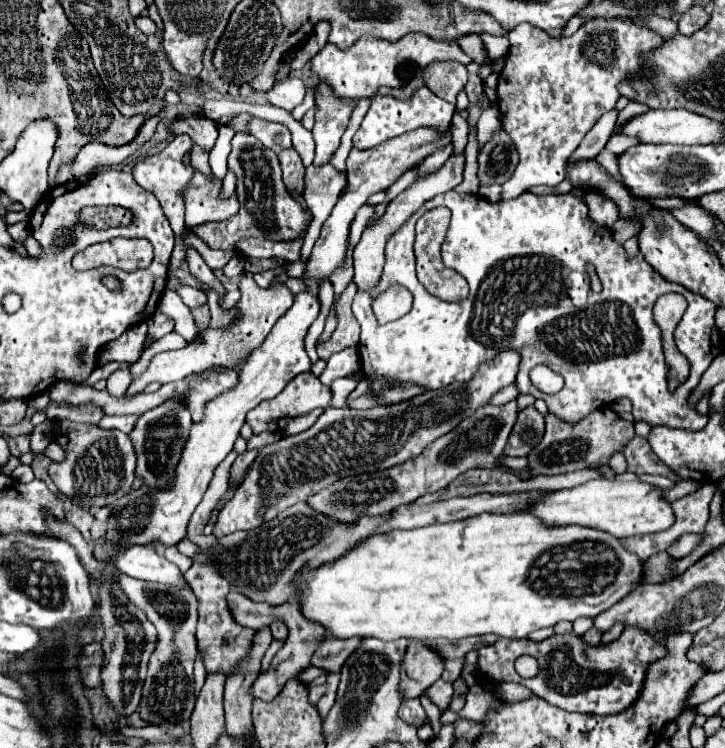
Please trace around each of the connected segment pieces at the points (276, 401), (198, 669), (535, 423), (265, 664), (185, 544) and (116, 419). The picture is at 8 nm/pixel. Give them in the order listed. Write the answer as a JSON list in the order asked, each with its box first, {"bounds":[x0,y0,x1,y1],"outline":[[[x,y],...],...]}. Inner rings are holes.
[{"bounds":[247,372,331,434],"outline":[[[305,372],[305,374],[299,374],[295,376],[283,390],[279,396],[271,398],[271,400],[265,400],[261,402],[259,406],[255,406],[249,414],[247,414],[247,424],[253,428],[253,434],[259,434],[259,432],[281,432],[287,424],[287,420],[295,418],[295,416],[301,416],[301,414],[307,414],[315,408],[327,408],[331,402],[331,390],[327,386],[323,386],[319,382],[317,376],[313,376],[311,372]]]},{"bounds":[193,655,206,698],"outline":[[[198,655],[194,662],[194,680],[193,684],[195,686],[195,697],[197,698],[199,692],[205,682],[206,670],[202,662],[202,657]]]},{"bounds":[505,406,545,456],"outline":[[[535,406],[519,410],[519,418],[505,446],[505,456],[527,456],[541,442],[543,432],[545,432],[545,420],[535,410]]]},{"bounds":[261,639,284,671],"outline":[[[274,639],[271,642],[268,650],[266,651],[264,657],[261,660],[261,671],[266,670],[269,667],[271,660],[273,659],[277,651],[283,646],[283,644],[284,641],[277,639]]]},{"bounds":[177,538,199,560],"outline":[[[185,538],[185,540],[181,540],[181,542],[177,544],[177,550],[179,550],[183,556],[195,560],[195,556],[197,556],[197,552],[199,552],[199,546],[197,546],[195,542],[191,542],[189,538]]]},{"bounds":[99,416,139,434],"outline":[[[103,416],[99,426],[103,428],[117,428],[125,434],[129,434],[129,430],[133,430],[133,426],[137,424],[139,416]]]}]

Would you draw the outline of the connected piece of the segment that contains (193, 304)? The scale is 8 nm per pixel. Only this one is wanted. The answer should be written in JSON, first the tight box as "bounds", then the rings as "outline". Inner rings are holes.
{"bounds":[177,286,207,308],"outline":[[[179,286],[177,288],[177,294],[183,298],[183,302],[189,308],[199,308],[199,306],[205,306],[207,304],[207,296],[201,290],[195,290],[195,288],[189,288],[189,286]]]}

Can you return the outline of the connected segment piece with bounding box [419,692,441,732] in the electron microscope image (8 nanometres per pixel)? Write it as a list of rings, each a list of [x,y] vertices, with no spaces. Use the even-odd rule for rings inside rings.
[[[423,692],[421,696],[419,696],[419,700],[421,700],[421,706],[425,708],[425,712],[427,712],[427,716],[429,716],[429,720],[431,720],[431,726],[433,726],[433,730],[437,732],[439,728],[441,728],[441,724],[439,724],[439,716],[441,716],[441,712],[439,712],[439,708],[427,698],[427,694]]]

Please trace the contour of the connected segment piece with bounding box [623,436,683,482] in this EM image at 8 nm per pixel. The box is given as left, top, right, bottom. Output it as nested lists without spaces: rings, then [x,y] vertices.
[[[641,436],[631,438],[625,446],[623,446],[623,456],[627,460],[627,472],[633,474],[659,474],[665,476],[673,482],[681,482],[683,478],[679,474],[675,474],[673,470],[669,470],[669,466],[665,466],[649,448],[647,440]]]

